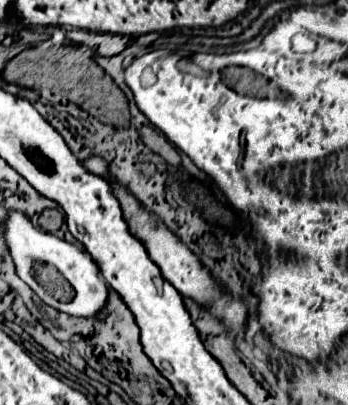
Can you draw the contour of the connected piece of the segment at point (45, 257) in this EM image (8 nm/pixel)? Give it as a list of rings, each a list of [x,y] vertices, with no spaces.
[[[8,210],[2,222],[2,238],[10,250],[10,256],[16,266],[16,274],[36,292],[36,296],[48,306],[66,312],[70,316],[94,316],[104,308],[108,288],[96,262],[74,244],[50,236],[32,224],[30,216],[22,210]]]

